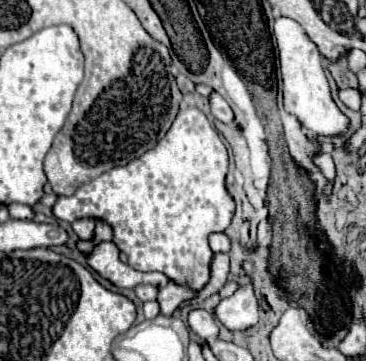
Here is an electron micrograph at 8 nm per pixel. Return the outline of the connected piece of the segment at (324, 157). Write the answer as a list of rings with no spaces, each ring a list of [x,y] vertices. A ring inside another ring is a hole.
[[[330,143],[322,145],[322,151],[316,155],[314,161],[328,179],[334,179],[334,163],[332,163],[332,157],[330,157]]]

